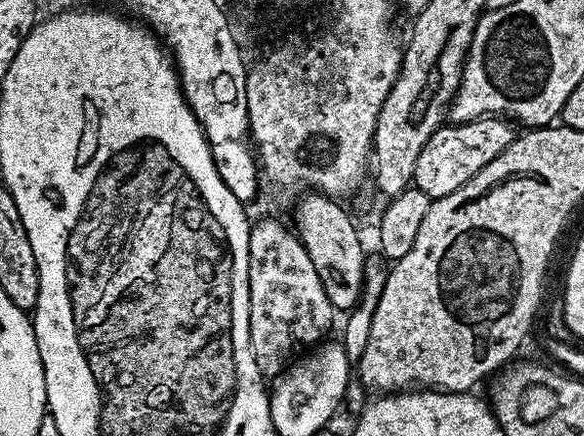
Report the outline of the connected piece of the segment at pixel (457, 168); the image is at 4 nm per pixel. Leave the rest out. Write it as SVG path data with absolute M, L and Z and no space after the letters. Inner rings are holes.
M480 116L478 120L469 120L466 124L456 122L446 123L444 126L437 128L431 138L427 138L427 146L419 150L419 158L415 161L415 174L413 175L412 187L423 190L430 201L443 198L459 186L463 186L487 162L495 162L507 146L515 139L514 125L508 119L500 116Z

